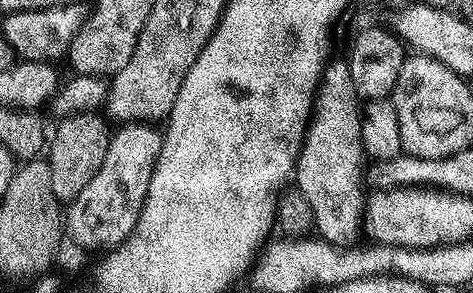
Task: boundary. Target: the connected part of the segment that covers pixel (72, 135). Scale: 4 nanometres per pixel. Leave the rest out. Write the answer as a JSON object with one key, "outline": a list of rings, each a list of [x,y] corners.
{"outline":[[[99,112],[67,116],[58,123],[55,132],[53,128],[45,159],[53,170],[53,194],[57,194],[60,202],[70,202],[81,194],[81,190],[85,190],[85,186],[89,186],[93,174],[101,170],[101,162],[105,162],[105,150],[109,150],[113,132],[110,127],[107,129],[108,121]]]}

